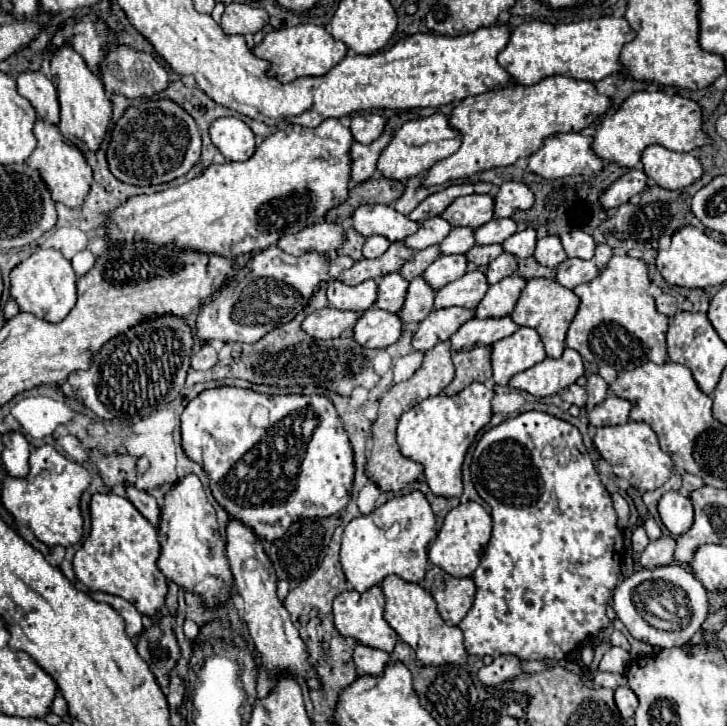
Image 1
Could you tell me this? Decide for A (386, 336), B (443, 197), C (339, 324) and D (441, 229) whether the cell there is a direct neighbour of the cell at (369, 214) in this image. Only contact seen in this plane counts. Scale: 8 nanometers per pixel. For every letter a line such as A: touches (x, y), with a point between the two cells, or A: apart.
A: apart
B: touches (413, 220)
C: apart
D: touches (413, 232)

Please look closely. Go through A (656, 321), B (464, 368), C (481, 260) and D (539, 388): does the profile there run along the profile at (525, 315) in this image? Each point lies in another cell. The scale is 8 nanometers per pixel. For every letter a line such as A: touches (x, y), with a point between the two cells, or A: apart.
A: touches (574, 316)
B: apart
C: apart
D: touches (556, 358)

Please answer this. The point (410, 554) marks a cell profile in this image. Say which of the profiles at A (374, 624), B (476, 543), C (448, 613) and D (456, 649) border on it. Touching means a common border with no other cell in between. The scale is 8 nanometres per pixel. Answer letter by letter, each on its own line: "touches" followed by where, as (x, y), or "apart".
A: touches (365, 590)
B: touches (427, 548)
C: touches (425, 574)
D: touches (400, 578)

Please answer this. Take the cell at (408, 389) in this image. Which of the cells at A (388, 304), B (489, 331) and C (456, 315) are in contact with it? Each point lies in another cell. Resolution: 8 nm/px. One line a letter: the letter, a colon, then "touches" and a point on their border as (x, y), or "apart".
A: apart
B: touches (450, 347)
C: touches (434, 346)

